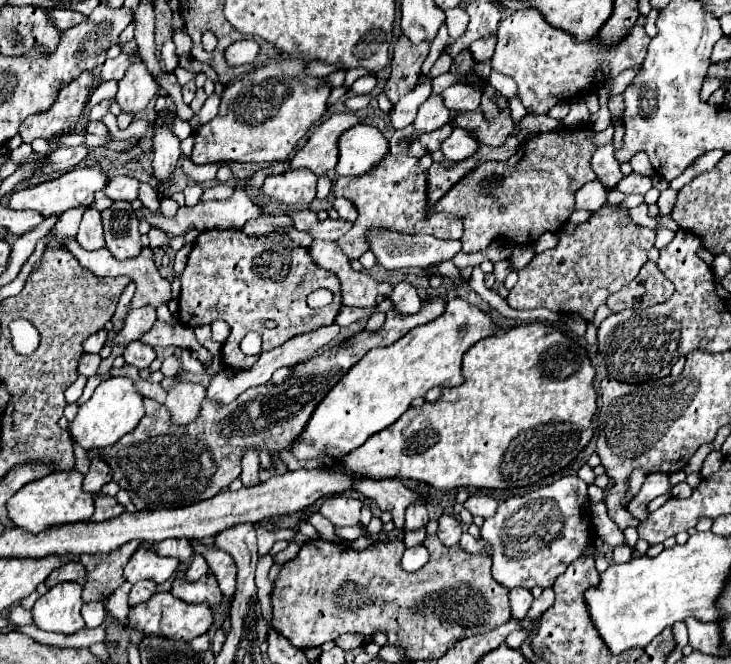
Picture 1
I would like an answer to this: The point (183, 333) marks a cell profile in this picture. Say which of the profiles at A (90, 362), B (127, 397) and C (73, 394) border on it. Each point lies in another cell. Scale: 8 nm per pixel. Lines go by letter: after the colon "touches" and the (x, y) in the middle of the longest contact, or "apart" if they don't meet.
A: apart
B: apart
C: apart

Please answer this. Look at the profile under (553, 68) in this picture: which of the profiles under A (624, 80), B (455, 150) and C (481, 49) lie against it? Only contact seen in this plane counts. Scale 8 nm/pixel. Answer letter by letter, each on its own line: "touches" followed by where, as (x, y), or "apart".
A: touches (627, 69)
B: apart
C: touches (494, 49)

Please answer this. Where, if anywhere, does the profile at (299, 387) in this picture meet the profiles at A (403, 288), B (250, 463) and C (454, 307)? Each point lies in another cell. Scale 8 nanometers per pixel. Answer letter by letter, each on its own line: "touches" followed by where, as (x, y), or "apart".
A: touches (410, 314)
B: touches (243, 457)
C: touches (360, 359)

